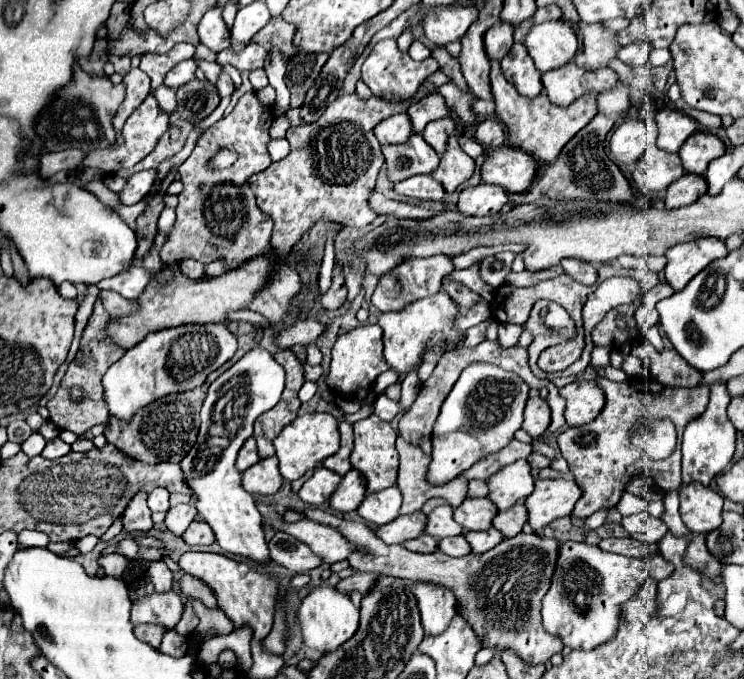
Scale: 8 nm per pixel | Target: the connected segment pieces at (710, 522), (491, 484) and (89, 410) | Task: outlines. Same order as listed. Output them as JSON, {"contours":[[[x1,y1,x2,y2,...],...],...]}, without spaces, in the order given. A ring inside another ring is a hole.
{"contours":[[[690,482,680,488,680,516,694,534,708,534,722,524,722,496,710,486]],[[516,460,514,464,498,470,486,481,488,498,498,506,498,510,512,508,520,498,526,498,534,490,534,478,526,460]],[[98,296,96,298,96,304,94,304,94,314,92,318,88,320,88,326,82,334,82,340,80,340,80,350,76,354,76,358,72,360,72,364,68,366,68,372,66,376,62,378,60,382,60,390,58,394,46,404,46,408,50,410,50,420,62,428,62,430,70,430,70,432,76,432,76,434,84,434,88,432,92,426,96,424,104,424,108,422,110,414,106,410,106,404,102,402,102,376,106,372,106,368,110,364,114,364,126,350,120,348,118,344,114,344,108,336,108,326,110,326,110,314,104,310,104,304,102,304,102,298],[72,388,80,388,82,390,82,398,78,402,72,402,70,398,70,392]]]}

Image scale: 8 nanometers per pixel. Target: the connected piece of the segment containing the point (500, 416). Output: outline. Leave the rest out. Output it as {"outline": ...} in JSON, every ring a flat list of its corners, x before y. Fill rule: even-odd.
{"outline":[[470,364,456,380,452,392,442,404,440,416,432,432,432,464,428,480,444,484,482,456,498,452,522,426,522,412,528,400,528,384,514,372,502,370,494,364]]}

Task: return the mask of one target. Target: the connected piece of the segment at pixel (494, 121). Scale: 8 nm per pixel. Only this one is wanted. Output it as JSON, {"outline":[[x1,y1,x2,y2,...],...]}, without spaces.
{"outline":[[488,118,478,124,476,138,484,146,502,146,504,144,504,124,498,118]]}

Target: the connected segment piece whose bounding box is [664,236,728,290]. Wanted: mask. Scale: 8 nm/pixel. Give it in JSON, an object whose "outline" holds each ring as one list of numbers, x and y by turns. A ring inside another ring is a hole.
{"outline":[[702,236,690,242,676,244,666,251,668,266,666,266,666,282,674,290,682,290,700,270,706,268,714,258,726,256,728,250,722,240]]}

